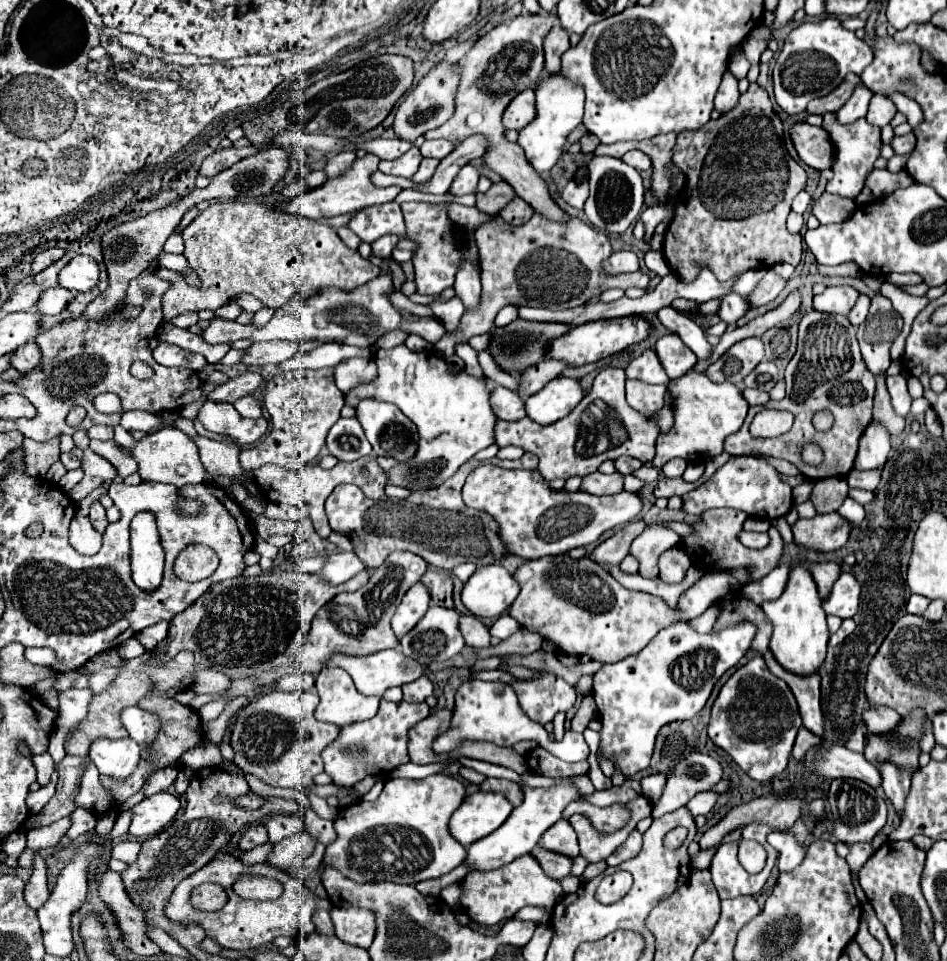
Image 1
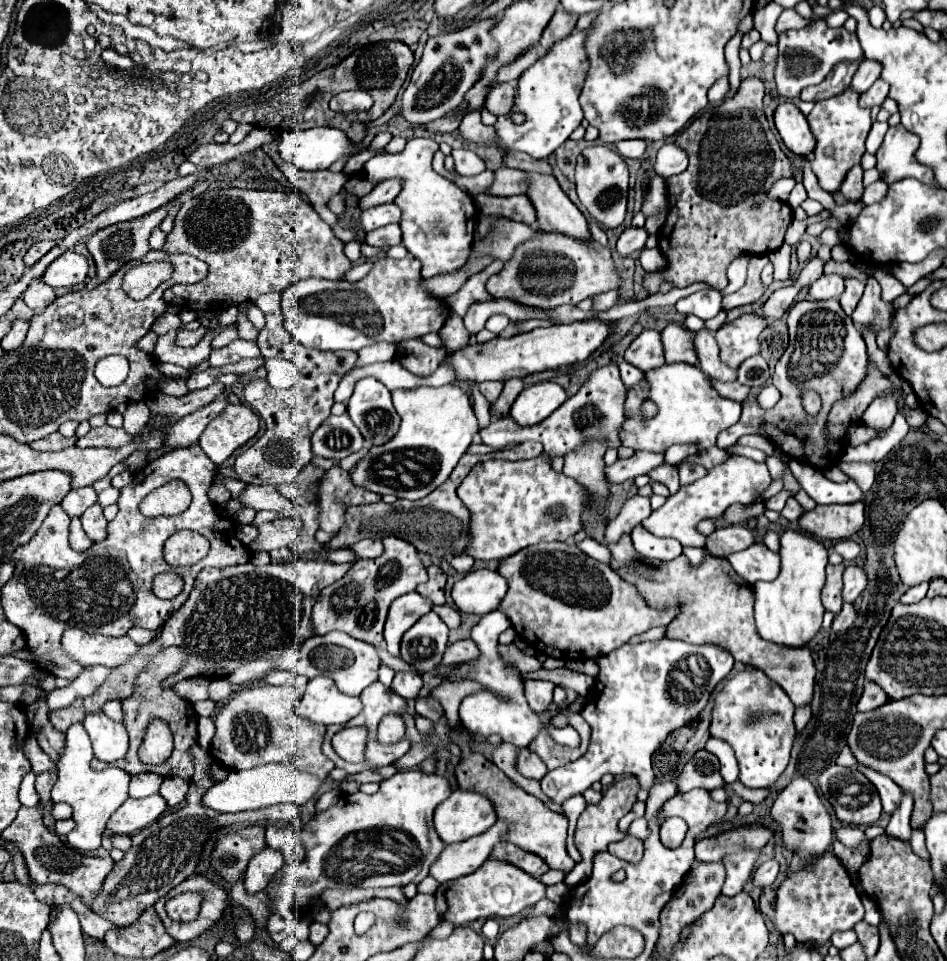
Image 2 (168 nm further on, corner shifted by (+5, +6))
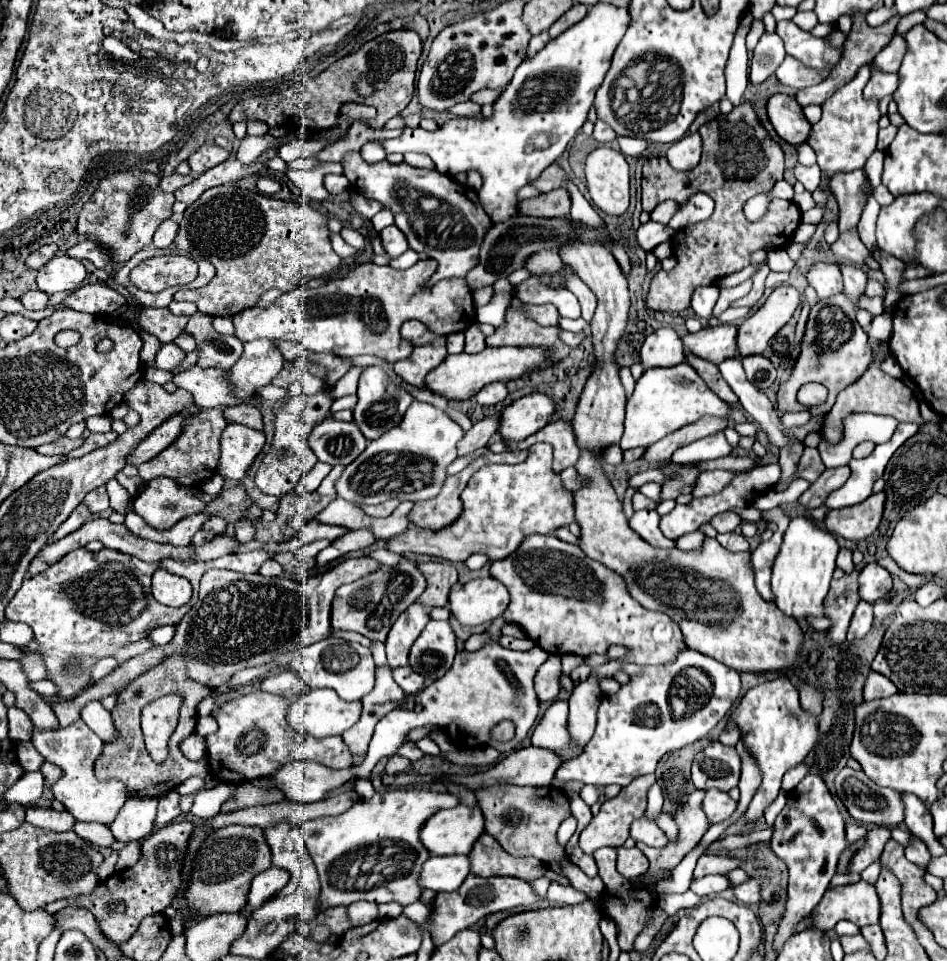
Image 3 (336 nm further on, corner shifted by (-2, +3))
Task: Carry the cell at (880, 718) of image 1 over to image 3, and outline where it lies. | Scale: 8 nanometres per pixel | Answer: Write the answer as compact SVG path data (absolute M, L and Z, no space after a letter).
M871 673L867 677L867 683L865 683L865 689L863 689L863 697L865 701L875 701L875 699L883 699L883 697L891 697L897 693L897 687L883 675L879 673Z

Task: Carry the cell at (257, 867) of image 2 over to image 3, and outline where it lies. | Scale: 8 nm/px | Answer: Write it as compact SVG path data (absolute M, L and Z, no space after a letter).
M269 867L267 871L261 871L251 881L251 889L249 889L249 895L247 895L249 905L253 909L261 907L267 899L277 895L285 887L287 881L289 881L289 873L279 869L279 867Z

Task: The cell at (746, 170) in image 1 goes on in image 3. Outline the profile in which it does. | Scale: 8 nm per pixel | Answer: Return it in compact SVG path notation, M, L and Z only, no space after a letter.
M743 101L741 105L733 107L731 113L705 123L701 127L701 137L703 137L703 157L701 163L691 171L673 171L669 165L659 169L653 163L653 157L649 157L643 165L641 181L643 203L649 201L657 203L665 199L685 203L697 191L707 193L715 201L715 211L711 219L687 225L673 235L671 247L677 265L671 271L655 273L647 293L647 305L653 311L679 313L687 309L691 303L691 295L697 287L713 285L719 277L747 267L749 255L757 249L765 247L785 249L791 243L797 225L801 223L799 207L793 201L781 199L773 199L767 215L757 223L747 221L743 215L745 201L753 195L767 193L777 181L783 179L785 171L783 151L779 143L775 143L769 137L767 129L759 123L753 103Z

